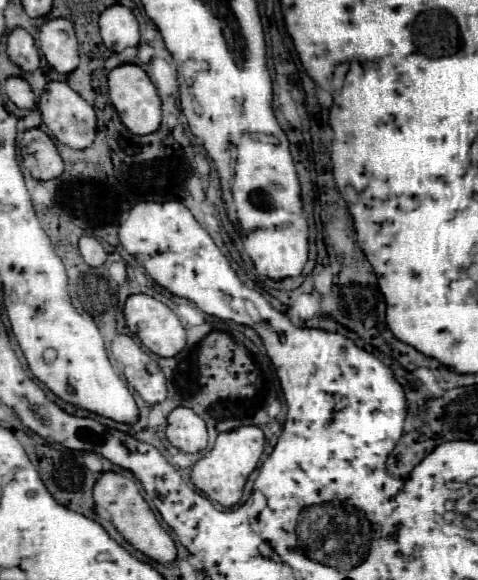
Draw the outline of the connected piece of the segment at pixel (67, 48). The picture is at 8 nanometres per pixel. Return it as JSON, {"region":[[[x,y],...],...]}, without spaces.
{"region":[[[52,18],[40,28],[40,48],[48,64],[60,72],[70,74],[78,66],[78,44],[74,26],[66,18]]]}

